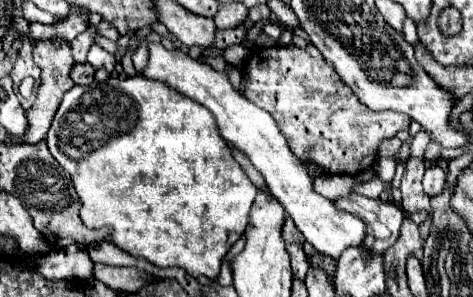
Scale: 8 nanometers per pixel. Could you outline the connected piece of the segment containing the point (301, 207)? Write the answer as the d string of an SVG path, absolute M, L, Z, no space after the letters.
M150 44L150 60L141 74L168 84L180 94L206 106L214 114L222 138L250 158L256 170L264 176L268 190L284 204L286 214L296 222L298 230L318 252L338 260L340 254L350 246L364 250L366 224L360 218L338 210L332 200L326 200L314 190L314 178L308 174L306 164L292 154L274 118L266 110L246 100L238 90L234 90L224 74L212 70L208 64L190 58L180 50L170 52L162 44Z

